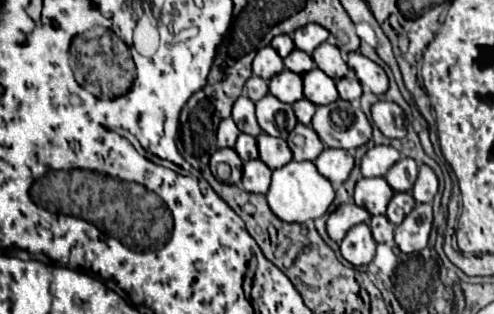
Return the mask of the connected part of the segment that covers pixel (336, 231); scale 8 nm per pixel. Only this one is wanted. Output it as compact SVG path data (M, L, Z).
M346 202L346 204L340 204L330 216L328 216L328 222L326 222L326 228L328 228L328 236L334 240L334 242L342 242L342 238L346 236L346 232L356 226L356 224L362 224L362 222L368 222L370 214L356 206L354 202Z

